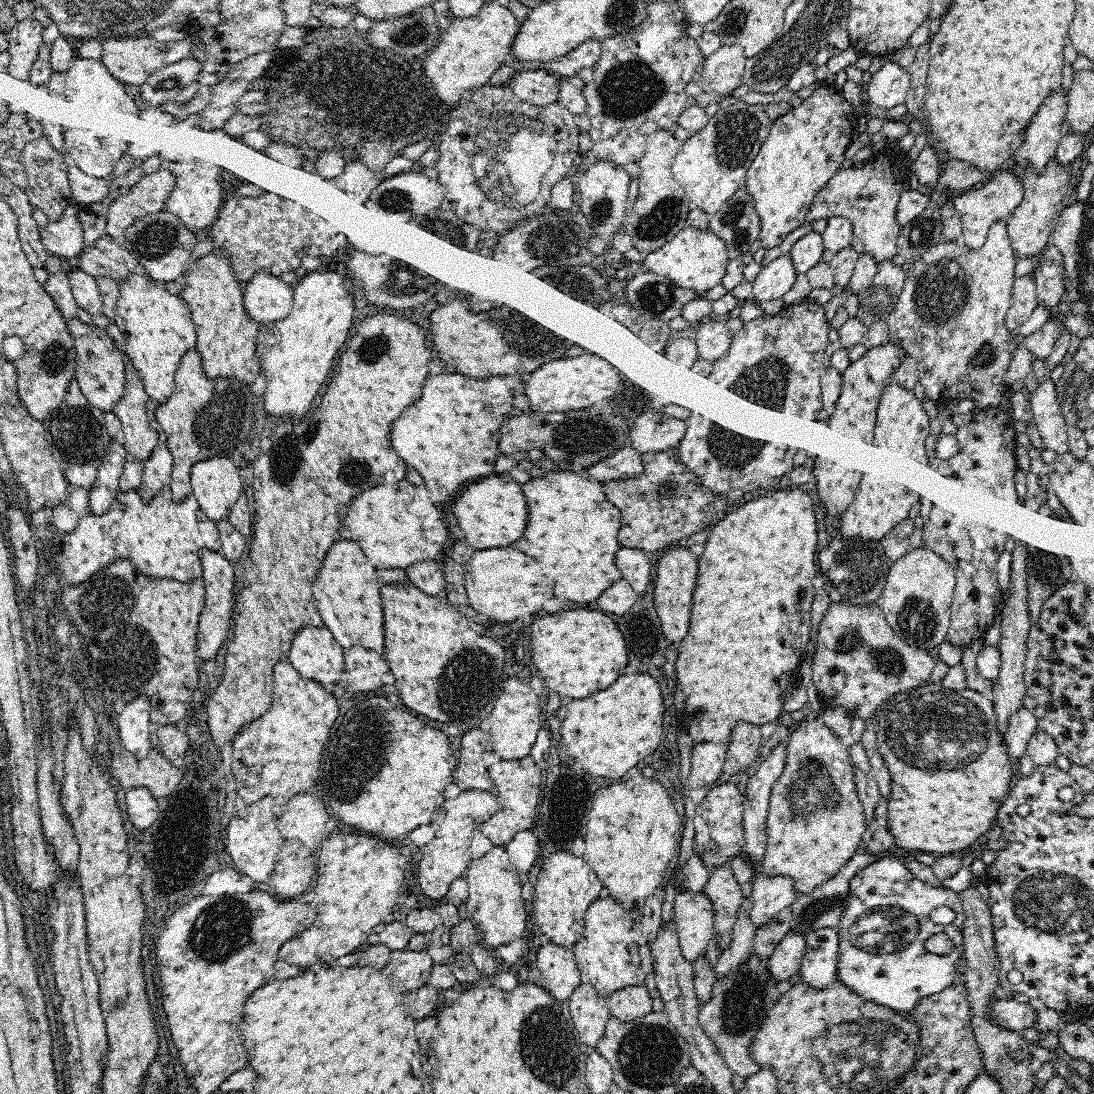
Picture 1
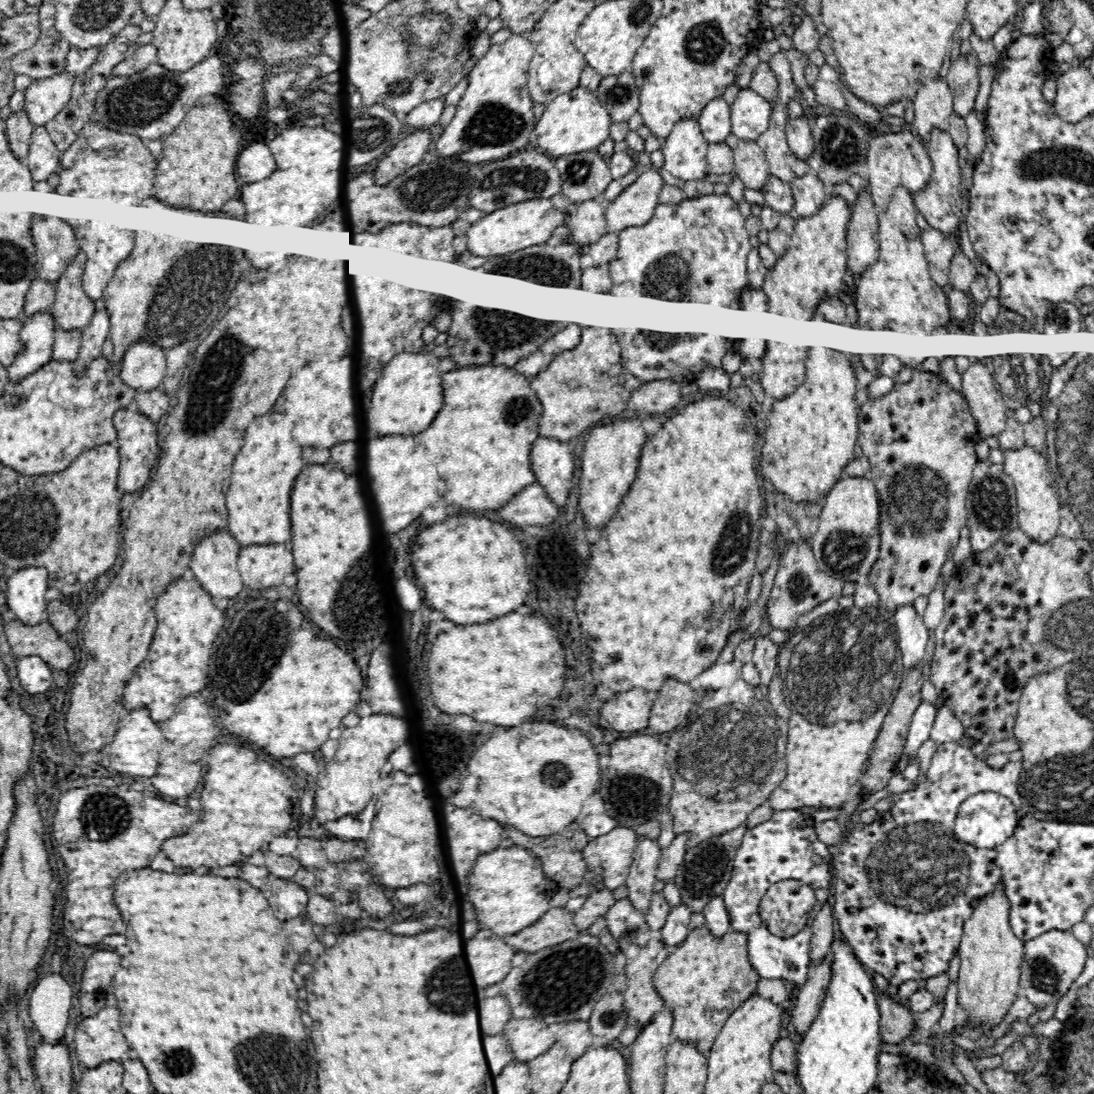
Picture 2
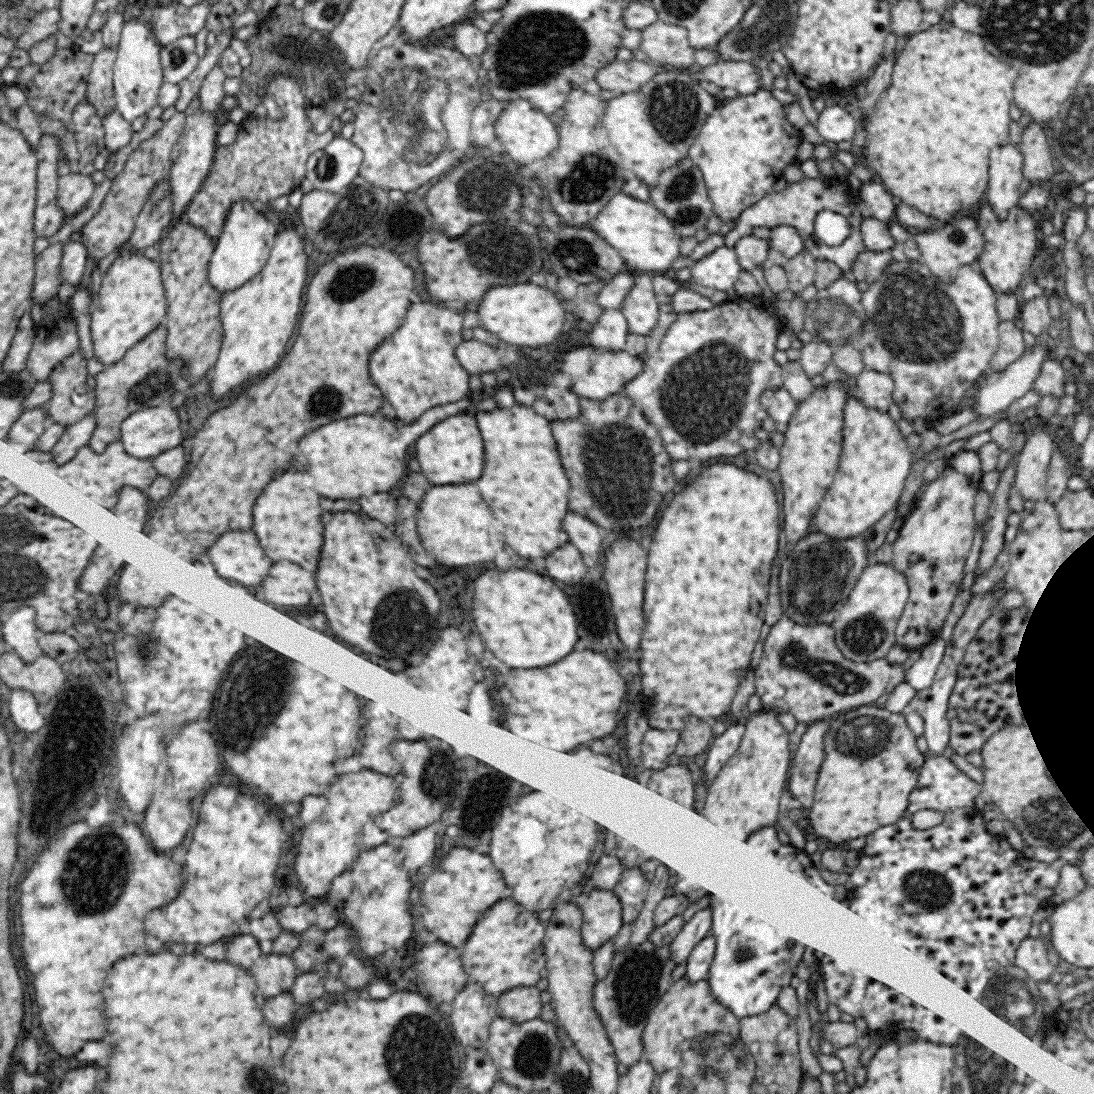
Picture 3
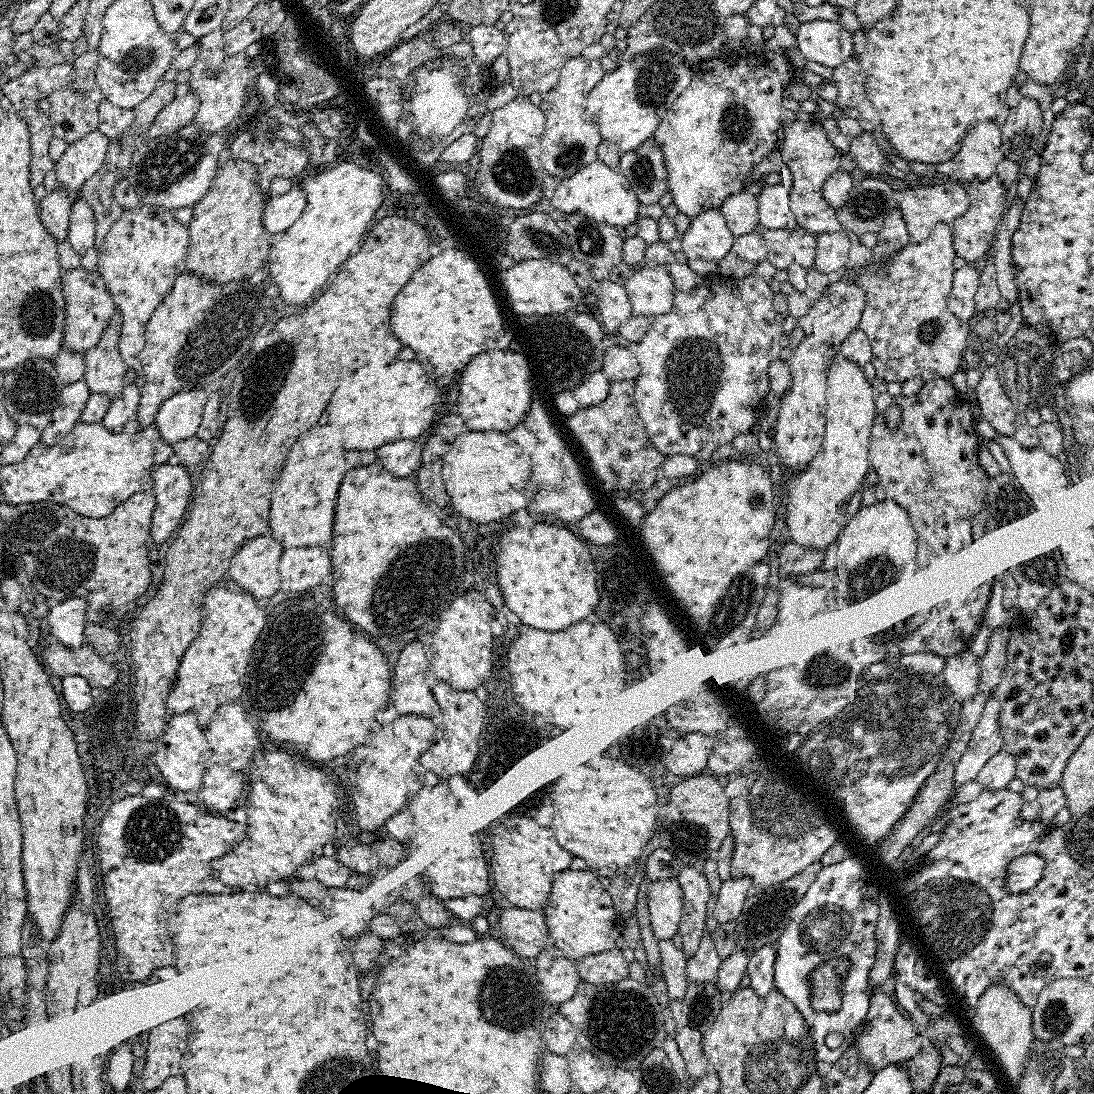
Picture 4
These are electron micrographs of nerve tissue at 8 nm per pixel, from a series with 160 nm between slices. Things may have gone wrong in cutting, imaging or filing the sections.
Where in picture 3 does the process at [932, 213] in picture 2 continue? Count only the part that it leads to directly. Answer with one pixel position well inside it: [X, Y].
[1009, 242]

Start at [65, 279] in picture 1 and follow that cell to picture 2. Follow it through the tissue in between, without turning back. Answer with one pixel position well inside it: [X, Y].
[19, 129]

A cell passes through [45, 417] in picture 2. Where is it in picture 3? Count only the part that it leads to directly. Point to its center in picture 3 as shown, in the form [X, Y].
[91, 479]

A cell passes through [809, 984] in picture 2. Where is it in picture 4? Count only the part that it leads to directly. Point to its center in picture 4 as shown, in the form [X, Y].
[888, 1040]

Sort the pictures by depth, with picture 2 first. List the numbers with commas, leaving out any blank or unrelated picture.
2, 4, 1, 3

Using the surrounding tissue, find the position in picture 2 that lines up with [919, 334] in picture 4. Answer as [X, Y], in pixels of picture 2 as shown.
[897, 299]

